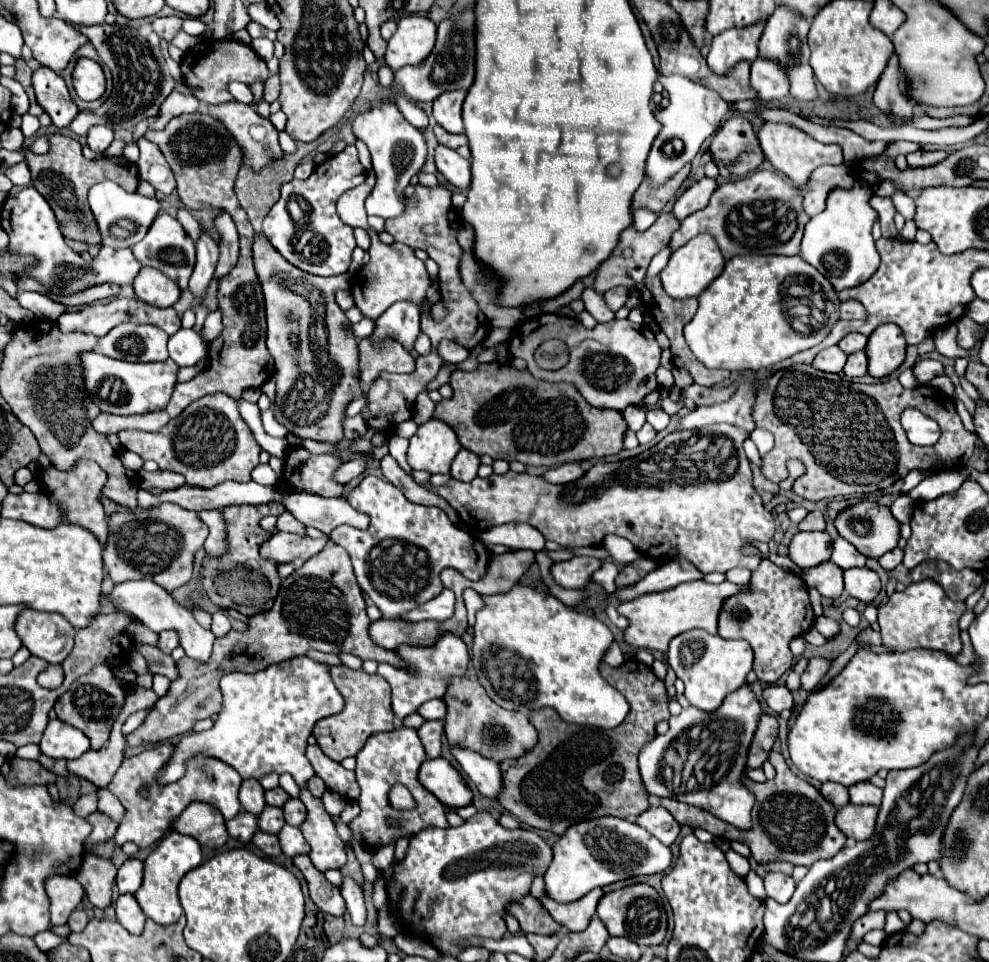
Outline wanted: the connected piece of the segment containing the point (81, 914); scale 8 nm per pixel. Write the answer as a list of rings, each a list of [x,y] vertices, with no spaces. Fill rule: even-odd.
[[[74,910],[72,914],[70,914],[70,920],[68,920],[68,924],[70,924],[70,928],[72,928],[72,932],[82,932],[84,928],[86,928],[86,924],[88,924],[88,914],[84,912],[84,910]]]

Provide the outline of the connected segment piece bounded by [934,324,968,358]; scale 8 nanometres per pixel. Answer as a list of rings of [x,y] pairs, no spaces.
[[[954,324],[936,330],[934,344],[936,344],[936,350],[944,356],[966,356],[968,358],[968,350],[960,350],[956,344],[956,326]]]

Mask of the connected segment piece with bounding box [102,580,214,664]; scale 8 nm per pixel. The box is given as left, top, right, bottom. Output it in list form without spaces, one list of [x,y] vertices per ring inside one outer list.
[[[136,580],[136,582],[122,582],[122,584],[116,584],[112,594],[110,596],[102,596],[102,606],[114,606],[114,608],[120,608],[120,610],[126,610],[126,612],[132,612],[142,624],[146,624],[150,630],[154,632],[162,632],[162,630],[176,630],[178,638],[180,638],[180,646],[184,648],[186,656],[196,660],[196,662],[202,662],[206,664],[212,656],[212,642],[214,642],[214,634],[206,628],[202,628],[194,614],[178,604],[170,592],[166,592],[164,588],[160,588],[158,584],[154,584],[152,580]]]

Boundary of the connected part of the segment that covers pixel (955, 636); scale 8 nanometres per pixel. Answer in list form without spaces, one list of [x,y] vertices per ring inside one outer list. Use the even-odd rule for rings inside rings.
[[[934,580],[914,582],[904,592],[894,592],[890,600],[878,608],[882,642],[894,652],[904,652],[912,648],[930,648],[930,650],[942,650],[946,654],[958,654],[962,650],[958,620],[964,612],[966,604],[950,600]]]

